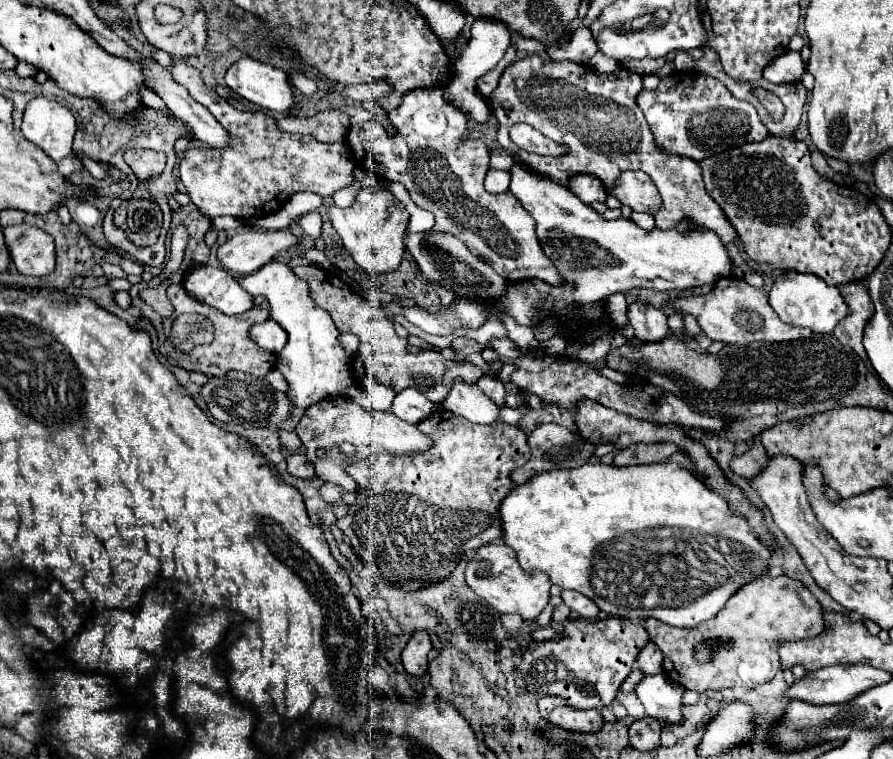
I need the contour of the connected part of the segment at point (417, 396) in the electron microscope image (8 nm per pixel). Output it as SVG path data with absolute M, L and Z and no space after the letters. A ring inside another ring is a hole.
M406 389L394 397L390 411L394 415L398 415L400 419L416 425L434 413L434 403L430 399L426 399L424 393L416 391L416 389Z

